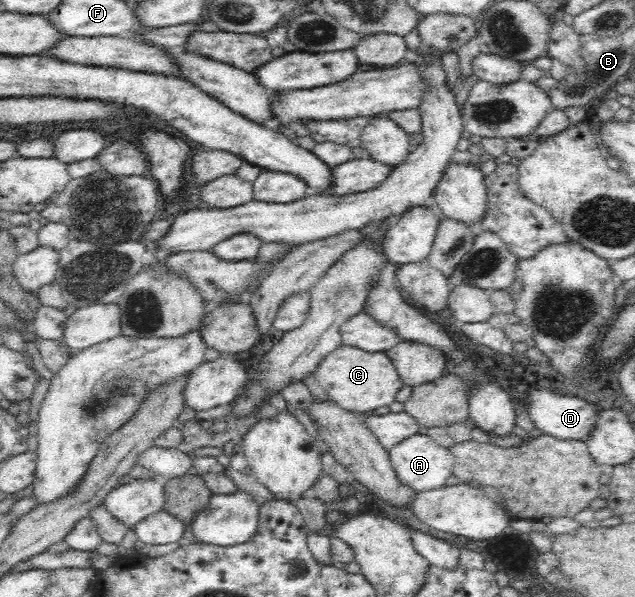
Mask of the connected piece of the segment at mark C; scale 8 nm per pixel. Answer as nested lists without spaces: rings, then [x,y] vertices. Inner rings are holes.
[[[341,345],[326,355],[314,374],[303,381],[310,394],[323,402],[336,402],[352,413],[381,412],[395,401],[403,382],[385,352],[365,352],[360,348]]]

